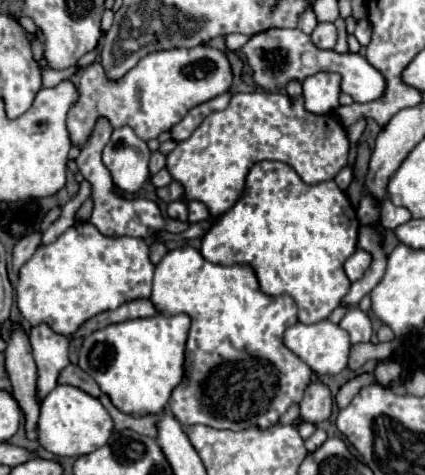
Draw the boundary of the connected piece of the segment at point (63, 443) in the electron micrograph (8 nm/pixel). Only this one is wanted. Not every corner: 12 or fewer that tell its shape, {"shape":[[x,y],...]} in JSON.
{"shape":[[75,386],[41,400],[39,444],[85,456],[107,444],[113,420]]}

